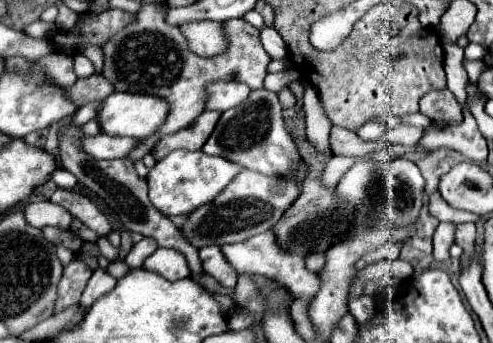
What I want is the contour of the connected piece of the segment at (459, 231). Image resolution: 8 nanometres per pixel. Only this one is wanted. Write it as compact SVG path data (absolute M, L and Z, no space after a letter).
M464 223L456 228L455 242L464 249L467 259L460 263L460 269L467 268L474 253L474 241L476 237L476 226L474 223Z

